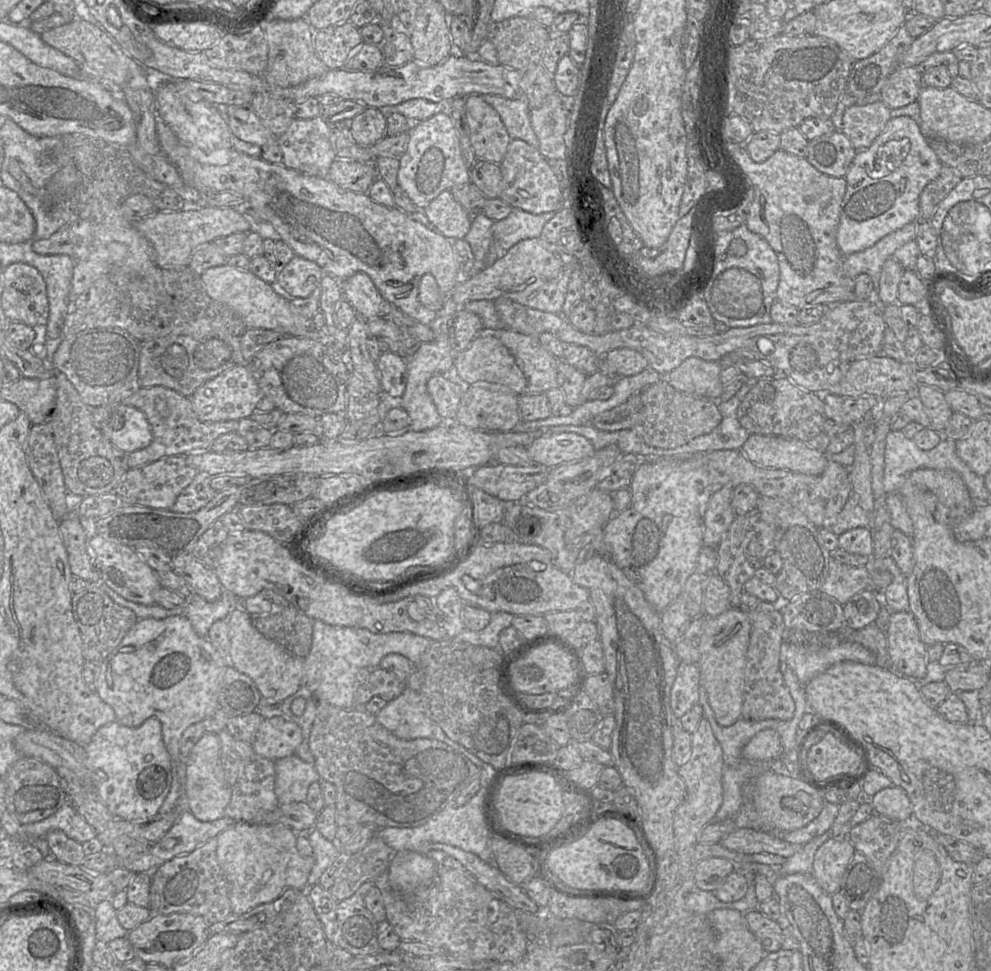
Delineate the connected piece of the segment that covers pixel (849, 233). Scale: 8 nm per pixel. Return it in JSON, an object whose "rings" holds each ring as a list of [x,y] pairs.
{"rings":[[[892,117],[872,144],[857,152],[844,177],[847,185],[836,237],[842,255],[870,248],[886,235],[920,221],[920,194],[943,166],[915,120]]]}

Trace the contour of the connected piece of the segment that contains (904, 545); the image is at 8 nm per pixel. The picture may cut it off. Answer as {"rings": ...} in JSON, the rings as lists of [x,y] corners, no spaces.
{"rings":[[[885,522],[873,531],[872,558],[891,557],[902,574],[910,574],[913,569],[912,538]]]}

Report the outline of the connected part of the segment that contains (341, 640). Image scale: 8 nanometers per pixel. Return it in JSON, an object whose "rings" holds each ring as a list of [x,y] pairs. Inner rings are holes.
{"rings":[[[313,620],[312,643],[306,657],[301,687],[282,702],[271,705],[279,707],[277,716],[292,717],[301,714],[307,700],[314,695],[331,706],[340,709],[355,709],[354,694],[371,670],[378,668],[383,657],[400,654],[418,665],[421,656],[433,643],[429,638],[410,632],[390,632],[375,634],[367,629],[329,625],[321,620]]]}

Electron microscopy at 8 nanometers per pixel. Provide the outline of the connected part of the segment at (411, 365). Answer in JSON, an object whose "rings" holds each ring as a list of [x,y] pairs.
{"rings":[[[450,298],[446,299],[442,307],[436,313],[434,321],[430,324],[434,332],[431,342],[422,343],[418,351],[407,359],[407,380],[404,394],[399,399],[400,407],[404,408],[410,418],[410,429],[424,431],[435,428],[444,422],[444,418],[438,413],[436,406],[427,391],[428,380],[436,375],[453,373],[455,353],[450,347],[448,324],[458,310]]]}

